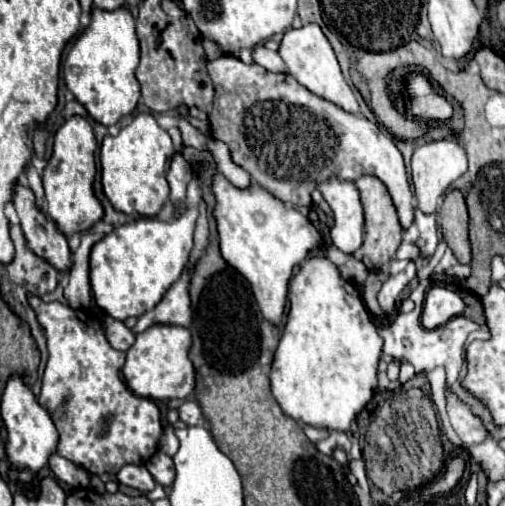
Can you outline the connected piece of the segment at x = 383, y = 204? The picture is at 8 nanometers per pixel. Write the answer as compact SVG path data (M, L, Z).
M364 175L356 181L356 187L360 191L362 197L362 205L364 205L364 219L366 219L366 235L364 235L364 243L362 247L354 253L354 257L358 261L362 261L370 271L382 269L386 267L386 263L396 255L396 249L402 243L402 225L398 221L396 215L396 207L390 199L390 193L386 189L386 185L374 177L374 175Z

